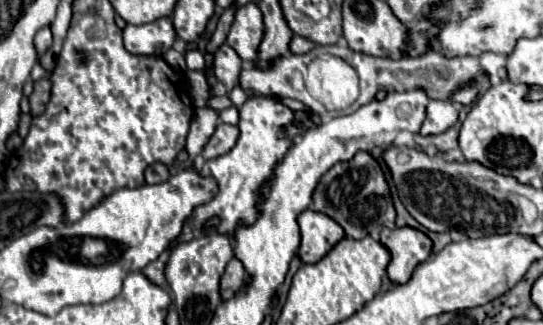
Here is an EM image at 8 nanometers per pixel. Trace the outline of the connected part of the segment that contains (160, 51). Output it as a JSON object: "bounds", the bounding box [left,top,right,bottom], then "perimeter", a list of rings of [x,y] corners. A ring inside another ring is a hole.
{"bounds":[123,18,175,56],"perimeter":[[[159,18],[149,24],[127,24],[123,30],[123,44],[137,56],[163,56],[175,42],[171,18]]]}

